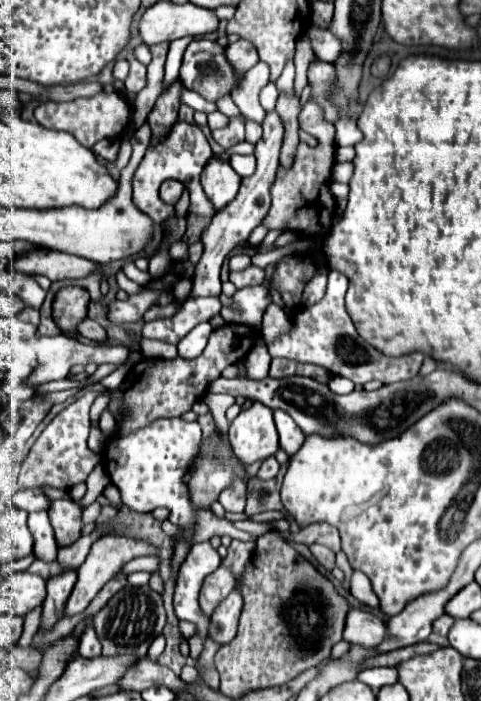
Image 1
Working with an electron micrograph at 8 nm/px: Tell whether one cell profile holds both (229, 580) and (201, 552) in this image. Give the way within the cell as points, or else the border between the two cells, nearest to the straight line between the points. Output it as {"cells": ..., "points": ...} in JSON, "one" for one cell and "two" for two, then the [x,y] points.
{"cells":"two","points":[[210,616],[200,609],[199,594],[204,579],[210,573],[216,571],[222,563]]}

